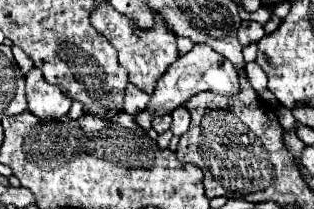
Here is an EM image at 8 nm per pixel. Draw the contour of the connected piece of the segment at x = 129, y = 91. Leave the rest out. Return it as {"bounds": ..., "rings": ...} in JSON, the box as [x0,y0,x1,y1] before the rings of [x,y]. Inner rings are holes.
{"bounds":[123,83,149,115],"rings":[[[127,83],[125,89],[125,101],[123,101],[123,109],[131,115],[137,115],[143,107],[147,107],[149,103],[149,95],[143,93],[141,89],[137,89],[133,83]]]}

